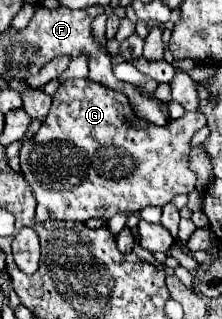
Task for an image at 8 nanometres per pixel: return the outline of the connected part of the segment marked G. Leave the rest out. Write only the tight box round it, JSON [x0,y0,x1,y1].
[19,78,205,220]

